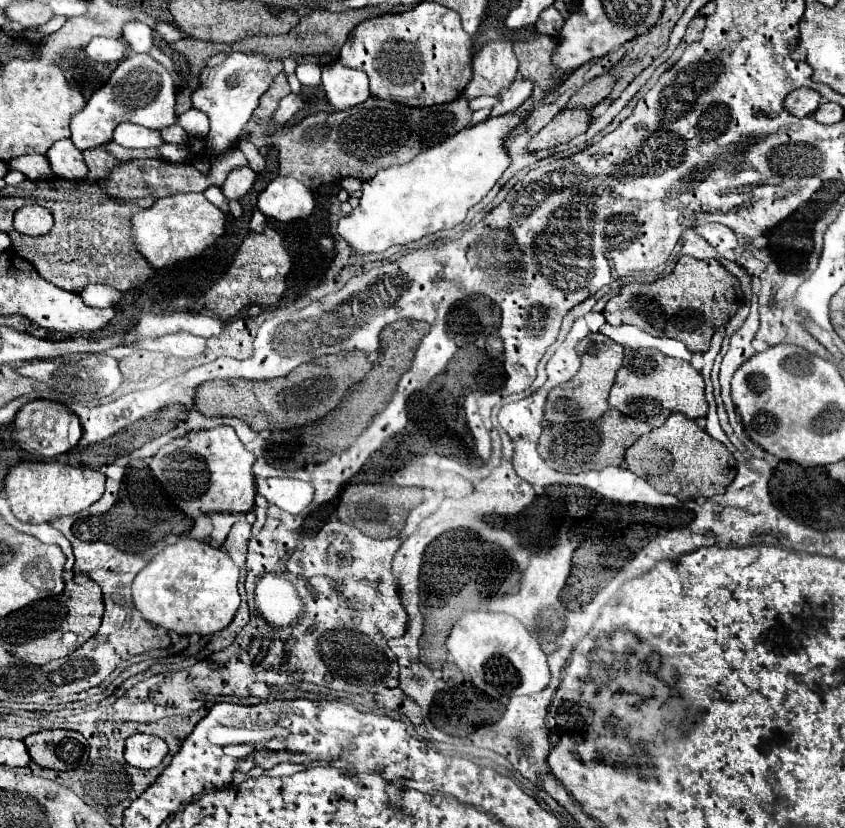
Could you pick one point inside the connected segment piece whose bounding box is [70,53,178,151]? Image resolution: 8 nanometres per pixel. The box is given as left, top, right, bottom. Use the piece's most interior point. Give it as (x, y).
(140, 90)

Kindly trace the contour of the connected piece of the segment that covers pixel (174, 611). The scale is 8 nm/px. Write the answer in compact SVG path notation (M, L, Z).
M180 539L164 547L134 579L132 601L142 617L178 635L212 635L230 625L240 605L238 567L226 551L204 541Z

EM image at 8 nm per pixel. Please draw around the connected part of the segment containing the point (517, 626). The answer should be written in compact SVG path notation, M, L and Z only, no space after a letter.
M468 611L452 627L446 641L450 659L486 695L508 701L512 695L532 695L550 683L546 653L526 627L512 615L492 611Z

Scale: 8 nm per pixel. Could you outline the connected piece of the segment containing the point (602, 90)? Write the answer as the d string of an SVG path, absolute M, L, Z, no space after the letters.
M612 71L600 75L600 77L596 77L596 79L592 79L592 81L588 81L588 83L570 99L568 109L570 109L572 105L588 105L588 109L596 107L602 99L608 97L608 93L610 93L612 87L614 87L614 81L616 81L616 75L614 75Z

